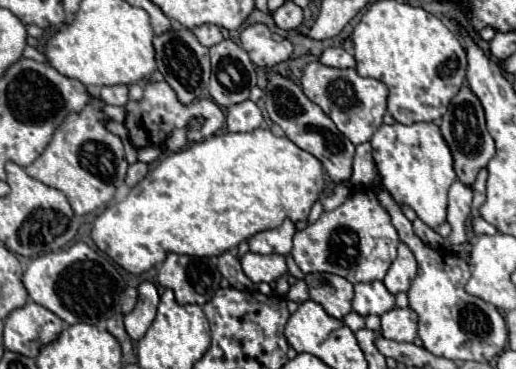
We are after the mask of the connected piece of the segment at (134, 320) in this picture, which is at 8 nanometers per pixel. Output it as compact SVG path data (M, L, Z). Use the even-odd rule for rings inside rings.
M143 281L137 289L139 289L137 305L129 315L125 315L125 331L133 343L137 343L145 335L151 321L155 319L157 305L159 305L159 295L153 283Z

